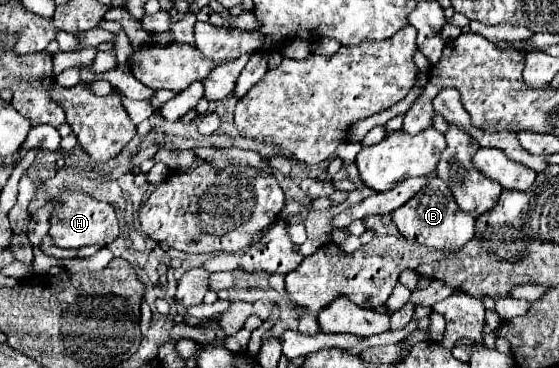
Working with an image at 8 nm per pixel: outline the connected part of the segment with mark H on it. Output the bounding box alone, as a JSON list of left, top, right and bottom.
[49,190,121,248]

